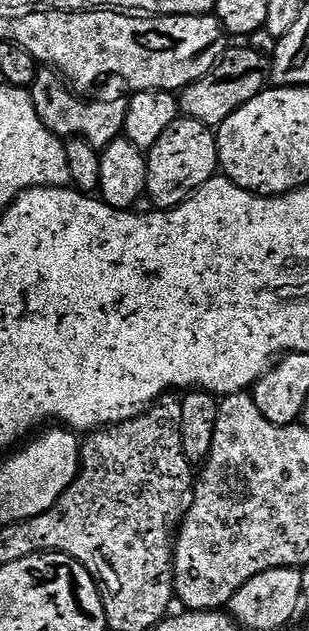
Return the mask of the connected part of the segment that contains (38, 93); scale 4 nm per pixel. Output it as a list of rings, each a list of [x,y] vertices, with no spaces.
[[[41,66],[37,70],[30,94],[38,117],[42,117],[42,125],[46,125],[50,133],[60,136],[61,140],[84,139],[92,147],[103,149],[124,134],[128,112],[127,98],[104,99],[101,103],[87,103],[86,100],[76,96],[79,94],[69,86],[59,71],[46,66]]]

